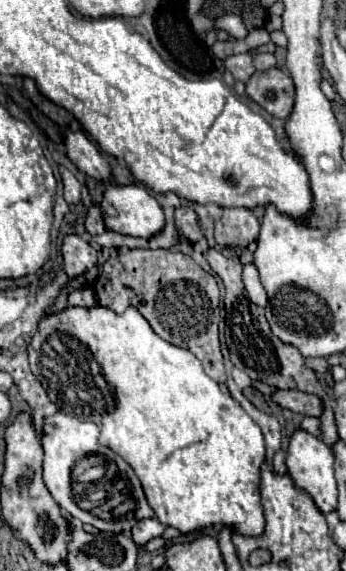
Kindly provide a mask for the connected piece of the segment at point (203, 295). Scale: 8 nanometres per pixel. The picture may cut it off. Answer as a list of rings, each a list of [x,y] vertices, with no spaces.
[[[129,249],[129,251],[117,251],[107,259],[107,263],[101,267],[101,273],[97,277],[97,283],[93,283],[93,291],[99,305],[105,305],[113,309],[115,313],[123,313],[129,303],[149,321],[153,331],[163,337],[165,341],[189,349],[201,363],[205,373],[215,379],[217,383],[225,383],[225,371],[223,371],[223,355],[219,349],[219,287],[211,273],[203,271],[189,255],[183,255],[181,251],[165,251],[165,249]]]

